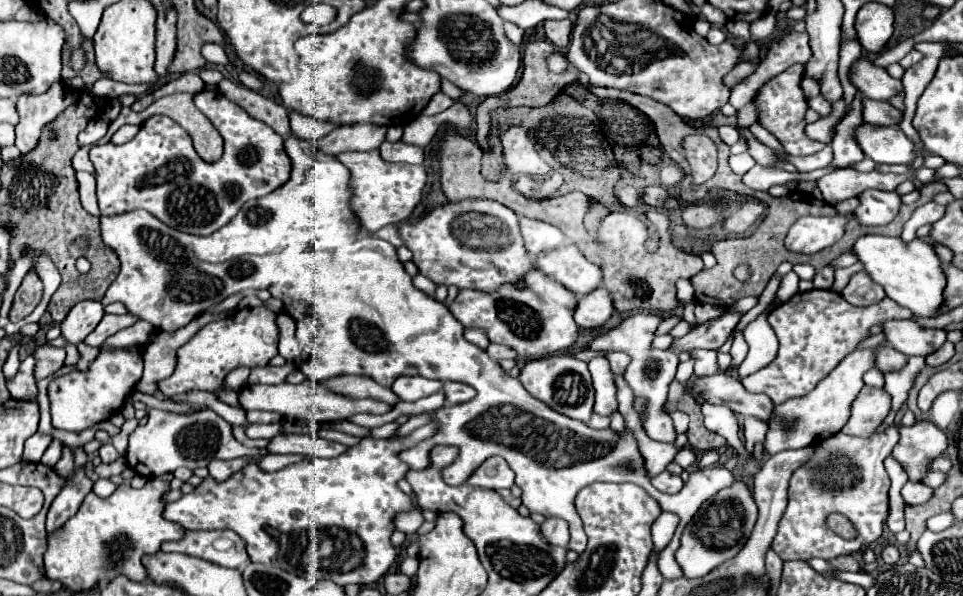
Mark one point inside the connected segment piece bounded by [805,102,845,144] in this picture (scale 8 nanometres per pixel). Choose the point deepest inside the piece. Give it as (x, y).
(819, 130)

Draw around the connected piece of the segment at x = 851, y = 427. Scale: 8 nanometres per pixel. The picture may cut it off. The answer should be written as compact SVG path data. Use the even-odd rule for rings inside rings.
M865 386L851 406L851 418L843 428L849 436L871 436L887 418L891 398L885 390Z

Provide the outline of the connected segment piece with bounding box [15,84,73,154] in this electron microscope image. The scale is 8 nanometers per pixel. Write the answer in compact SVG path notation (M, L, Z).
M53 84L45 94L23 96L17 100L19 124L15 128L15 146L19 152L29 152L39 140L39 132L49 124L59 112L63 112L73 102L73 92L67 84Z

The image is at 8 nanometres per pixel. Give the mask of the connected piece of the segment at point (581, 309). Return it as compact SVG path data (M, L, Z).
M603 286L579 298L575 306L575 322L581 328L601 328L611 314L613 314L613 302Z

